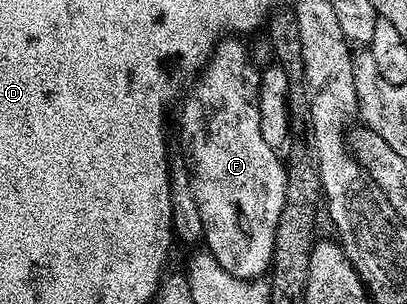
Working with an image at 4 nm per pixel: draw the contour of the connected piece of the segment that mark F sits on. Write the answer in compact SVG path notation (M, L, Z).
M224 37L216 44L212 54L208 56L208 62L205 63L203 71L195 76L190 90L183 96L180 107L180 147L184 150L183 158L186 160L189 177L192 179L192 189L194 200L198 203L199 216L204 226L203 246L210 254L217 259L218 264L222 265L228 273L234 277L244 280L259 280L261 277L269 274L272 265L272 250L274 249L274 237L278 229L278 217L282 217L282 205L286 201L286 173L285 164L278 156L277 148L266 145L262 138L261 126L259 125L259 85L260 74L258 67L248 60L249 48L236 37Z

